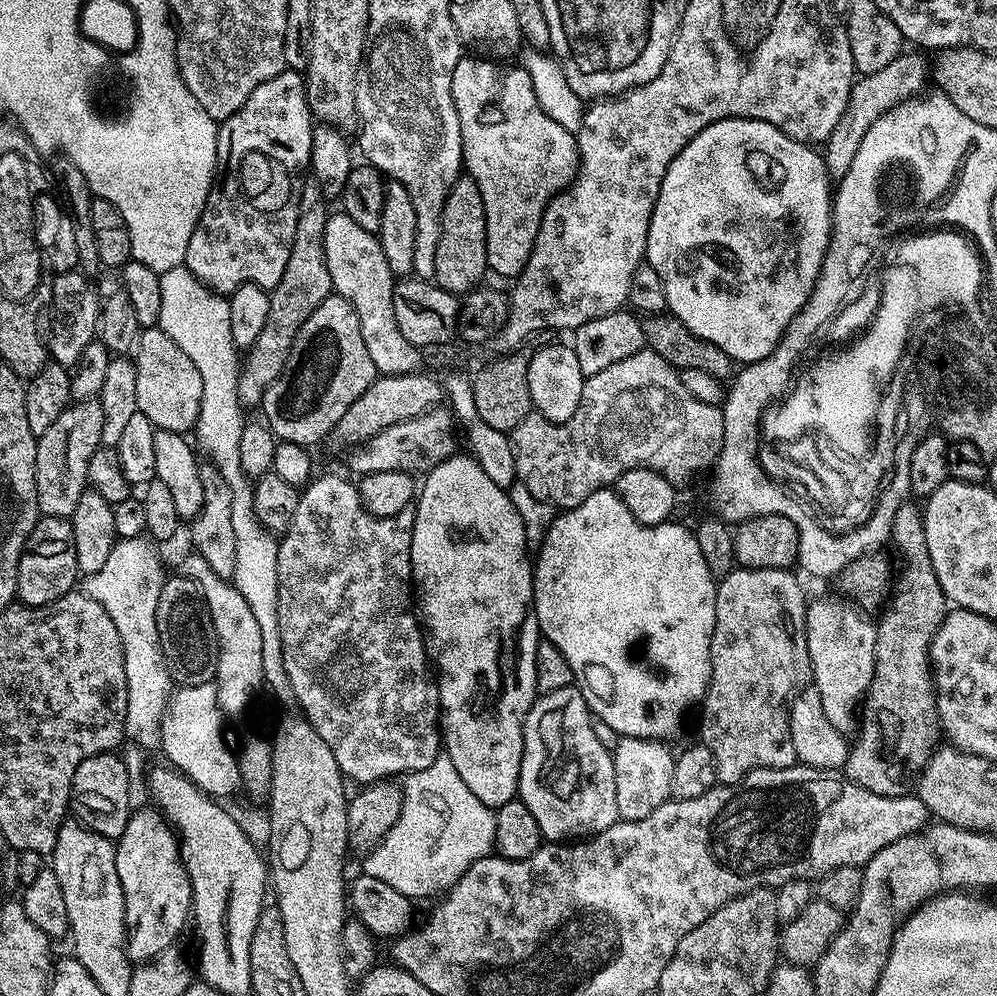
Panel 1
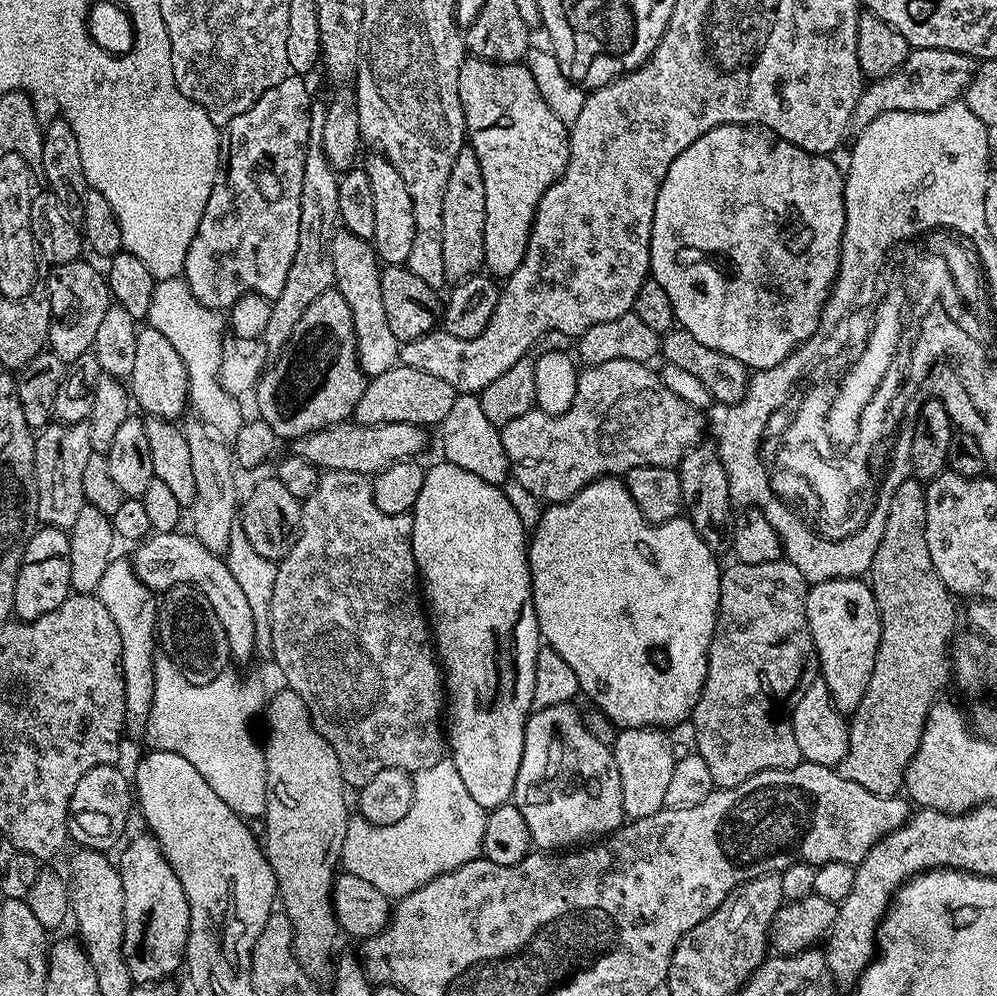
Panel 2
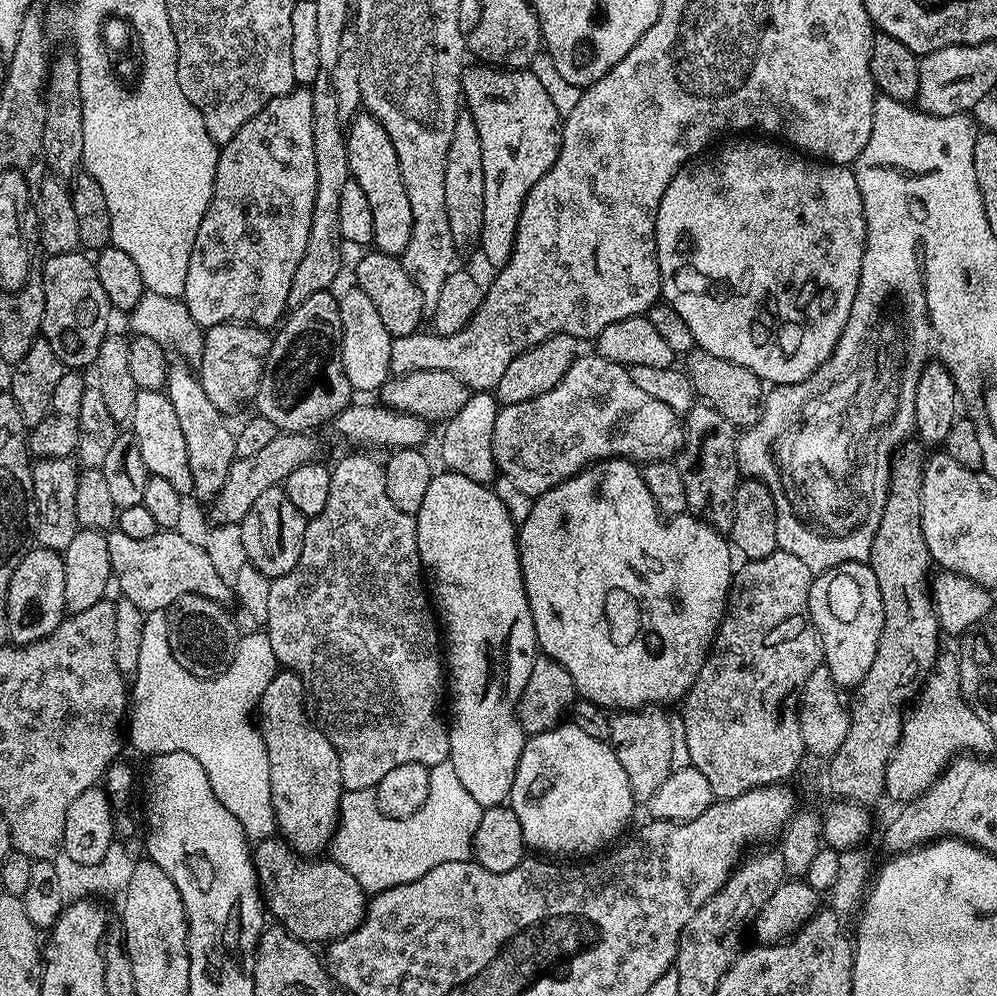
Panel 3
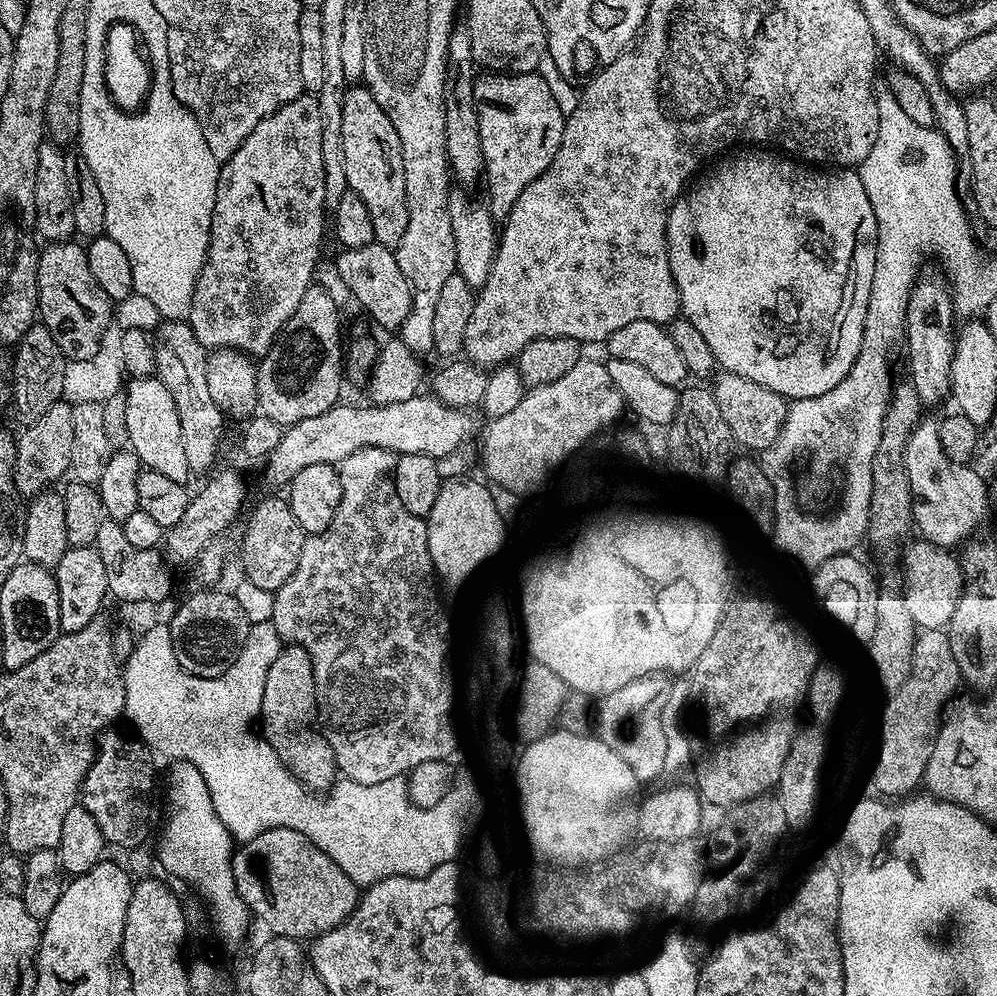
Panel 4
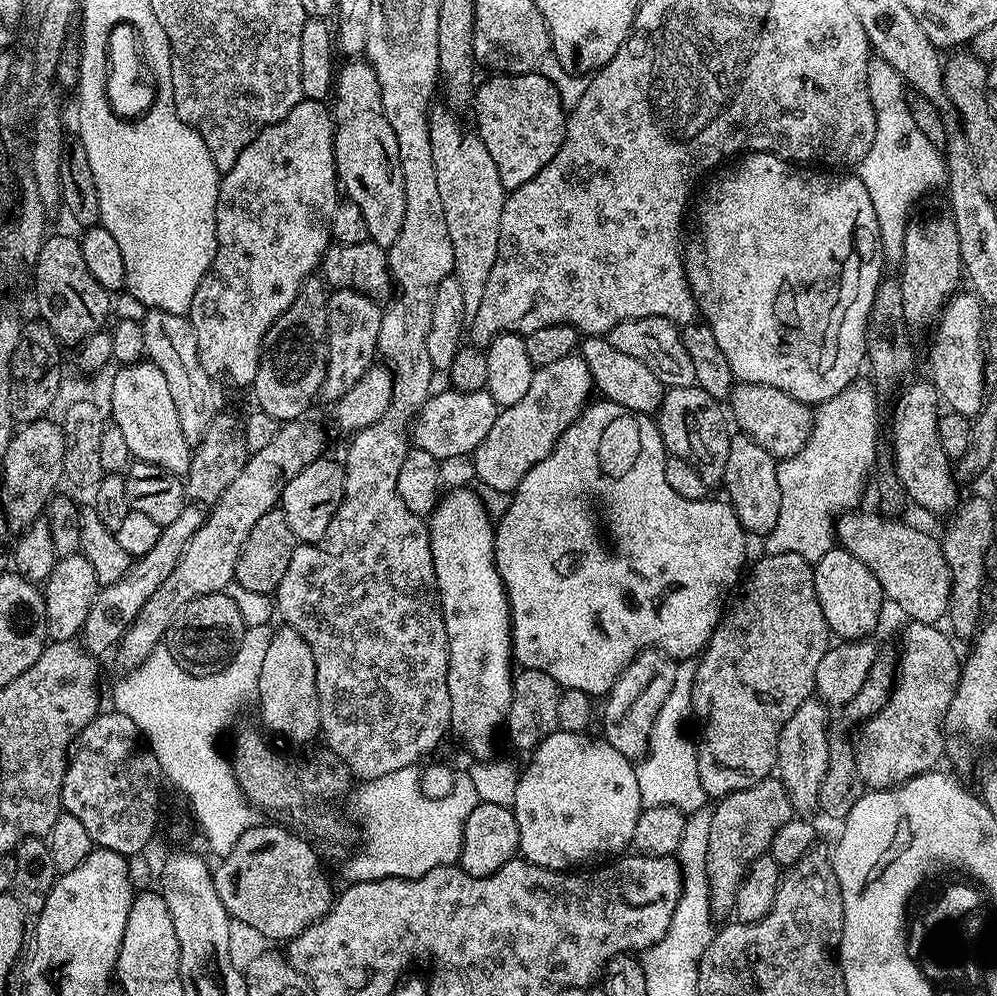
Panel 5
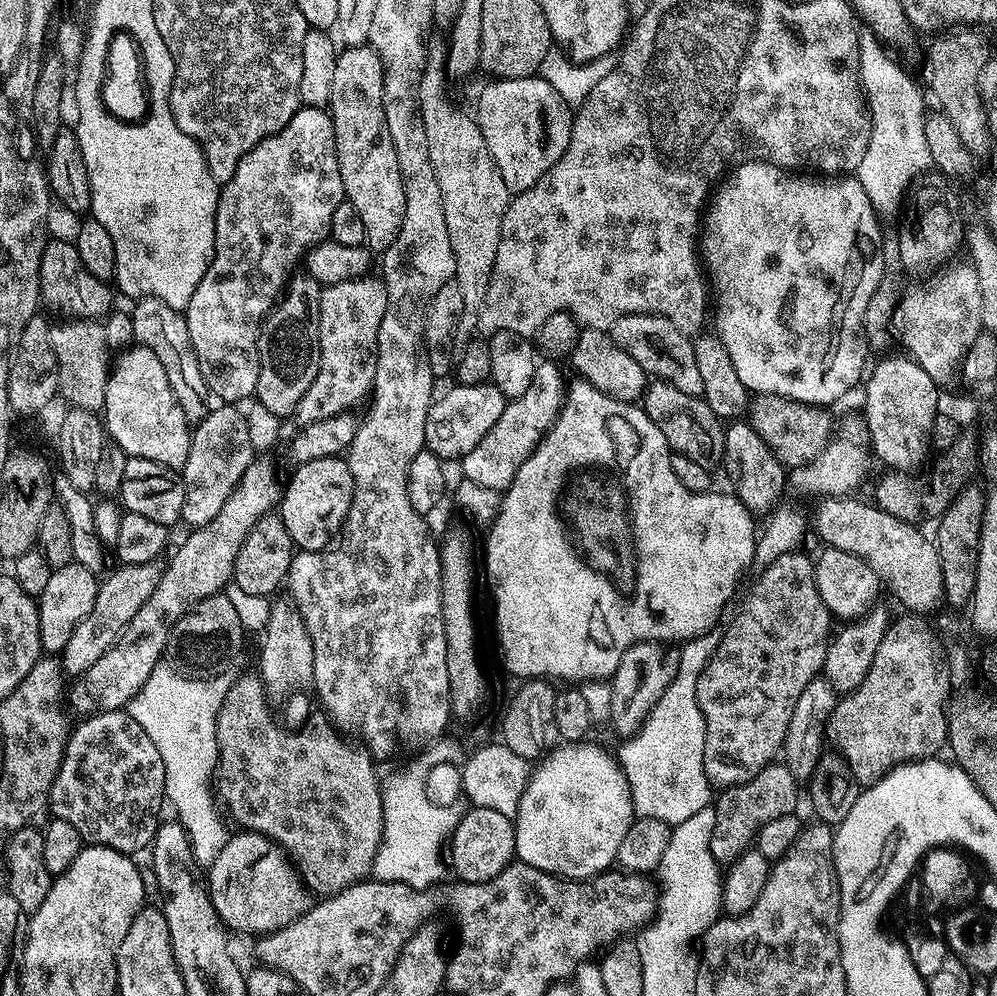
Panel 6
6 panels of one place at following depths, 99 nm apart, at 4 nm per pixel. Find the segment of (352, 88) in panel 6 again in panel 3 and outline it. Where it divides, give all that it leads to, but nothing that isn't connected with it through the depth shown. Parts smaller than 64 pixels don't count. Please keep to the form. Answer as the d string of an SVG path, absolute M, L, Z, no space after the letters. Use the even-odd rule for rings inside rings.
M361 111L347 125L346 143L350 162L348 175L362 186L366 199L370 201L375 251L403 257L410 234L414 231L414 214L410 211L410 198L406 198L406 186L402 182L400 159L394 151L394 142L390 142L390 134L386 134L384 127L369 112Z

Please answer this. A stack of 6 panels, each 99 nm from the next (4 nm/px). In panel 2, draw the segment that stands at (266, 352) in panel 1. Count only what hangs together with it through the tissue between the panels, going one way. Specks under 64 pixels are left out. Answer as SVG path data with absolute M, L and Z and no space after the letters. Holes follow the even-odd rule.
M316 102L312 106L310 118L310 138L304 150L302 166L302 194L300 195L300 221L298 222L298 250L294 250L294 262L290 262L290 274L286 274L286 286L282 286L282 294L271 301L270 318L267 319L263 341L269 353L278 354L287 344L290 334L294 334L294 326L302 322L302 314L306 314L306 306L318 298L318 294L326 294L336 283L334 262L332 261L332 240L336 237L340 224L338 210L338 186L340 176L336 168L330 166L326 158L326 150L322 150L322 130L326 123L327 103Z

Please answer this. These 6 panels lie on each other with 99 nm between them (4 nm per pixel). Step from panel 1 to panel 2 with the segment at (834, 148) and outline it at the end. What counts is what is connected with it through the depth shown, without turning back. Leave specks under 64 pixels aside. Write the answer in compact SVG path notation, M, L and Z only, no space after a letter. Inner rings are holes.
M912 48L899 72L891 72L886 78L873 80L861 91L852 111L853 129L870 126L874 118L884 112L933 112L947 104L955 104L967 92L977 61L961 52L941 48Z

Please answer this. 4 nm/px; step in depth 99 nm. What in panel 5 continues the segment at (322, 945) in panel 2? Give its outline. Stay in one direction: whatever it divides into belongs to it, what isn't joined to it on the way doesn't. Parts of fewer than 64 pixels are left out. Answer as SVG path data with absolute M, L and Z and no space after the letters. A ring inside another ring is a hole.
M280 626L273 631L262 672L258 675L255 699L260 700L260 716L265 726L282 739L292 744L308 744L321 735L314 654L310 654L310 646L298 630Z

